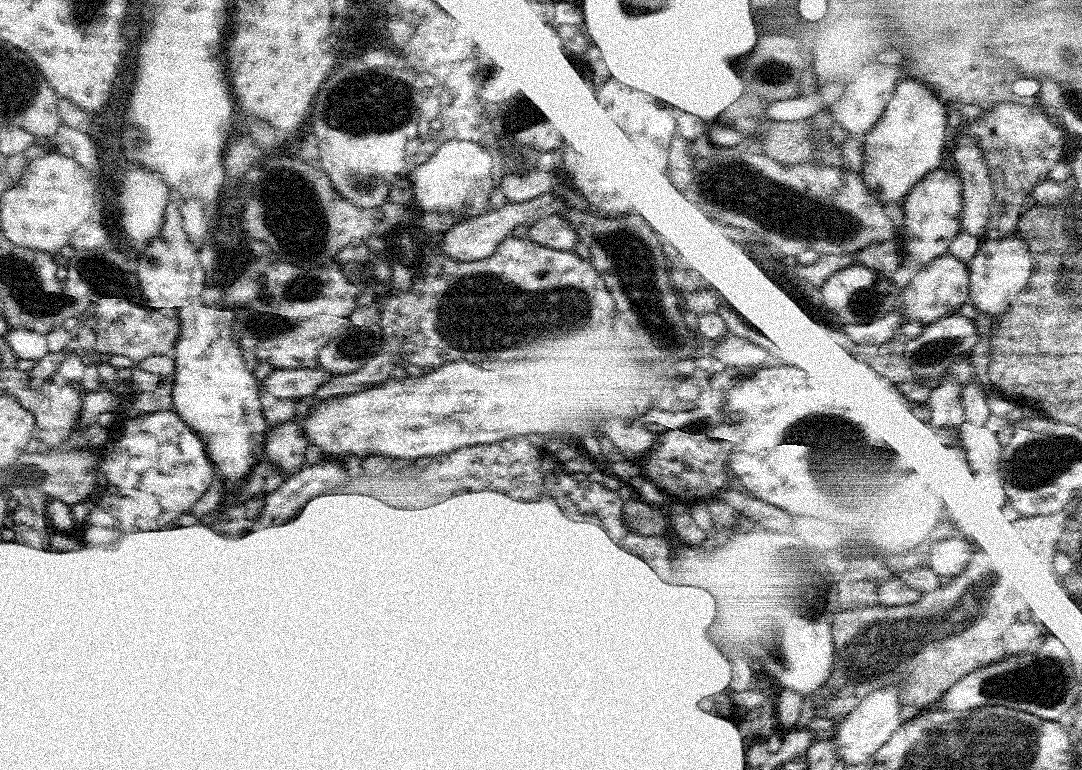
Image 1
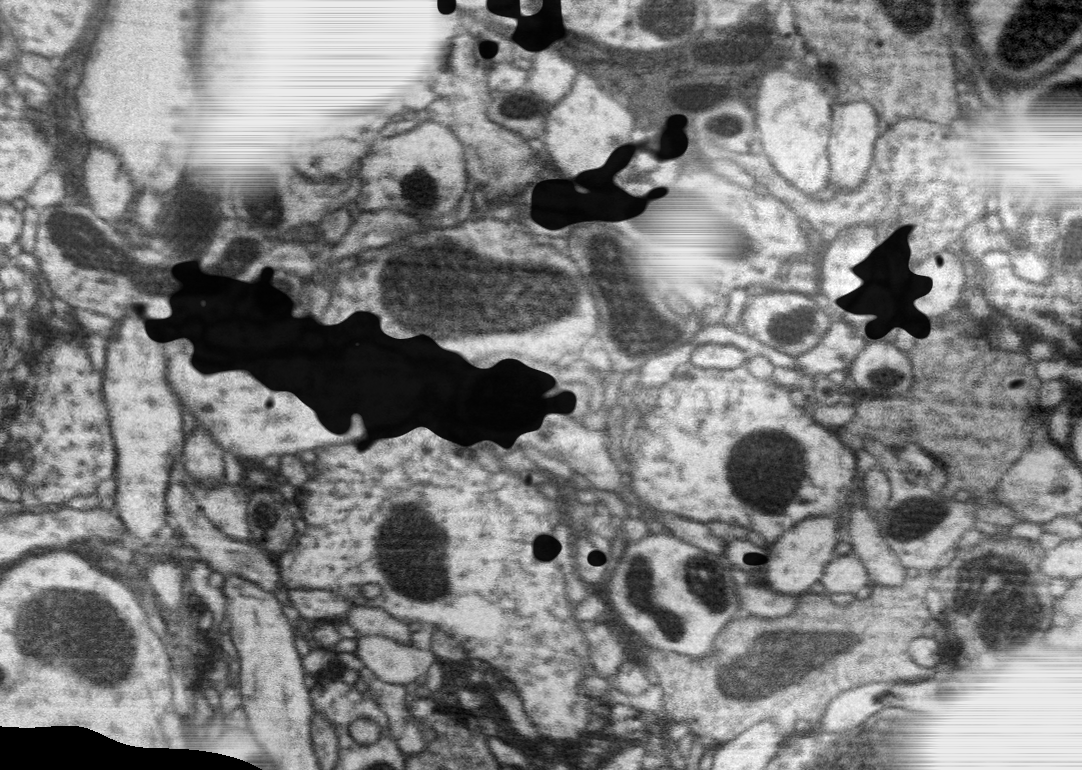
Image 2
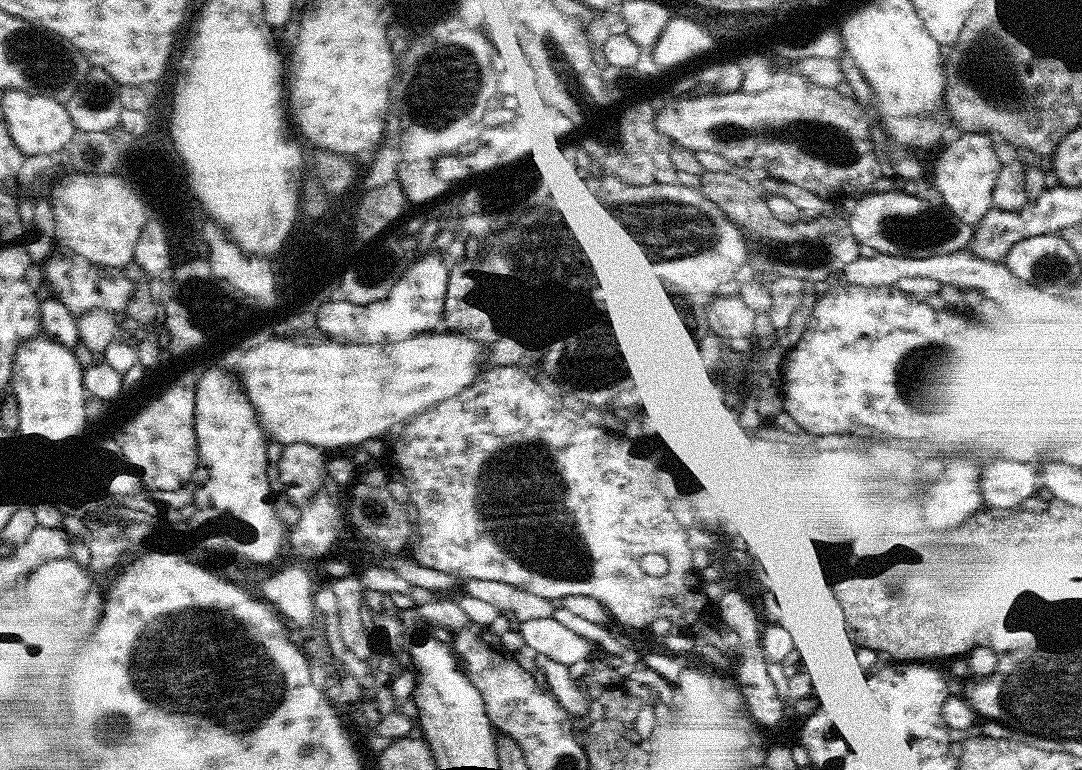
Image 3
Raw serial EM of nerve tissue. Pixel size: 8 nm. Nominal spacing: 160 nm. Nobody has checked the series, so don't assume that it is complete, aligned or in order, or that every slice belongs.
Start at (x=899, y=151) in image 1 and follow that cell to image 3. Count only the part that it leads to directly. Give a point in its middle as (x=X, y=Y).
(x=944, y=3)

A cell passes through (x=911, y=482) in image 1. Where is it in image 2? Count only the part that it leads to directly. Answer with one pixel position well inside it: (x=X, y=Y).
(x=795, y=563)

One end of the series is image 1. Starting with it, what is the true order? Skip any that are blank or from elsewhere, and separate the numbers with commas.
1, 2, 3

